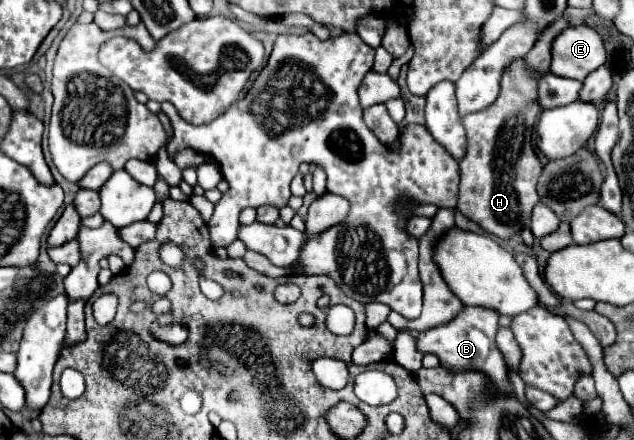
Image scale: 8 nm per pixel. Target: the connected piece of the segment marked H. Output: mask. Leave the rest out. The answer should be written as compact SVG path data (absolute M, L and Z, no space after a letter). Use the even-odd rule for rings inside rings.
M522 59L514 61L508 71L504 71L500 95L490 107L462 117L468 135L468 151L460 161L458 211L500 239L518 237L520 229L528 225L532 209L538 203L536 181L542 171L530 143L534 119L540 115L536 79L524 75L520 61Z

